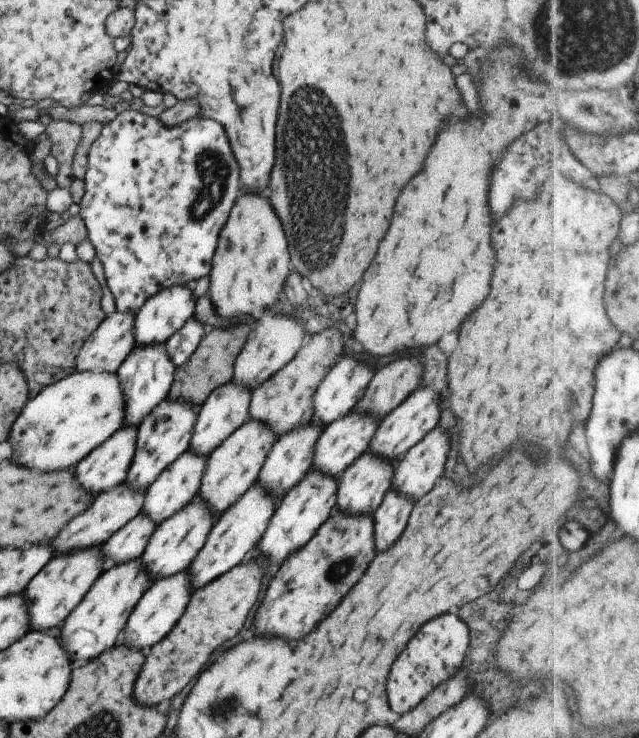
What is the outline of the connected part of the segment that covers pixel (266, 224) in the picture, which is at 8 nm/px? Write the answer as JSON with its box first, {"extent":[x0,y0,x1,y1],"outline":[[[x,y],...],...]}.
{"extent":[206,190,289,319],"outline":[[[241,190],[229,210],[227,222],[219,232],[208,274],[209,289],[206,295],[215,314],[220,318],[250,315],[258,319],[266,314],[279,316],[279,310],[275,314],[275,302],[289,272],[287,262],[289,256],[285,236],[269,202],[259,194],[245,194]]]}

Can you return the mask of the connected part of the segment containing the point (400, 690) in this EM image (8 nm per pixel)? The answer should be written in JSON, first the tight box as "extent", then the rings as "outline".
{"extent":[387,614,469,714],"outline":[[[441,614],[429,622],[425,622],[407,642],[405,650],[393,662],[387,676],[387,702],[395,714],[403,714],[412,710],[433,688],[451,678],[463,664],[469,647],[467,626],[457,620],[453,614]]]}

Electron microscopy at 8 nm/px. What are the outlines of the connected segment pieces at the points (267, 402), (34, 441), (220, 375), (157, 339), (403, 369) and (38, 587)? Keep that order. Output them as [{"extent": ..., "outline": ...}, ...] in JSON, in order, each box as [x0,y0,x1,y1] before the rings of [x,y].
[{"extent":[248,328,344,437],"outline":[[[325,328],[307,336],[299,351],[283,368],[279,368],[271,378],[263,384],[255,386],[250,392],[248,409],[249,420],[259,420],[271,428],[276,437],[293,430],[295,426],[305,426],[310,423],[313,404],[313,394],[327,372],[344,356],[341,332],[335,328]]]},{"extent":[7,372,123,472],"outline":[[[73,372],[63,380],[45,386],[36,396],[28,398],[27,402],[7,434],[11,445],[11,460],[27,470],[38,472],[51,472],[74,468],[79,460],[85,458],[97,446],[100,446],[109,436],[112,436],[123,424],[123,396],[119,388],[119,380],[115,373],[109,372]]]},{"extent":[167,324,249,408],"outline":[[[237,324],[231,328],[206,329],[195,352],[187,358],[187,362],[174,368],[173,384],[170,386],[167,400],[181,400],[199,408],[215,388],[231,381],[235,358],[243,348],[249,332],[247,324]]]},{"extent":[134,285,195,346],"outline":[[[188,285],[169,286],[169,288],[163,288],[159,294],[145,300],[145,303],[134,313],[134,346],[164,344],[173,332],[177,332],[193,315],[195,298],[191,291],[192,286]]]},{"extent":[355,356,421,420],"outline":[[[415,356],[397,358],[380,366],[356,403],[355,412],[369,414],[375,420],[383,420],[395,406],[399,406],[419,387],[419,378],[421,364]]]},{"extent":[21,546,106,632],"outline":[[[99,546],[75,550],[67,554],[57,554],[52,557],[22,591],[21,598],[25,600],[29,632],[54,632],[63,623],[67,614],[79,604],[81,598],[89,591],[91,584],[105,571],[106,562],[99,552]]]}]

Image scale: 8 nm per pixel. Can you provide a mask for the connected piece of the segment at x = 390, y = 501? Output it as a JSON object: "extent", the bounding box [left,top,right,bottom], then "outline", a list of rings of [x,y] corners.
{"extent":[372,490,413,550],"outline":[[[389,490],[379,507],[372,513],[373,542],[377,550],[387,548],[403,532],[413,500]]]}

